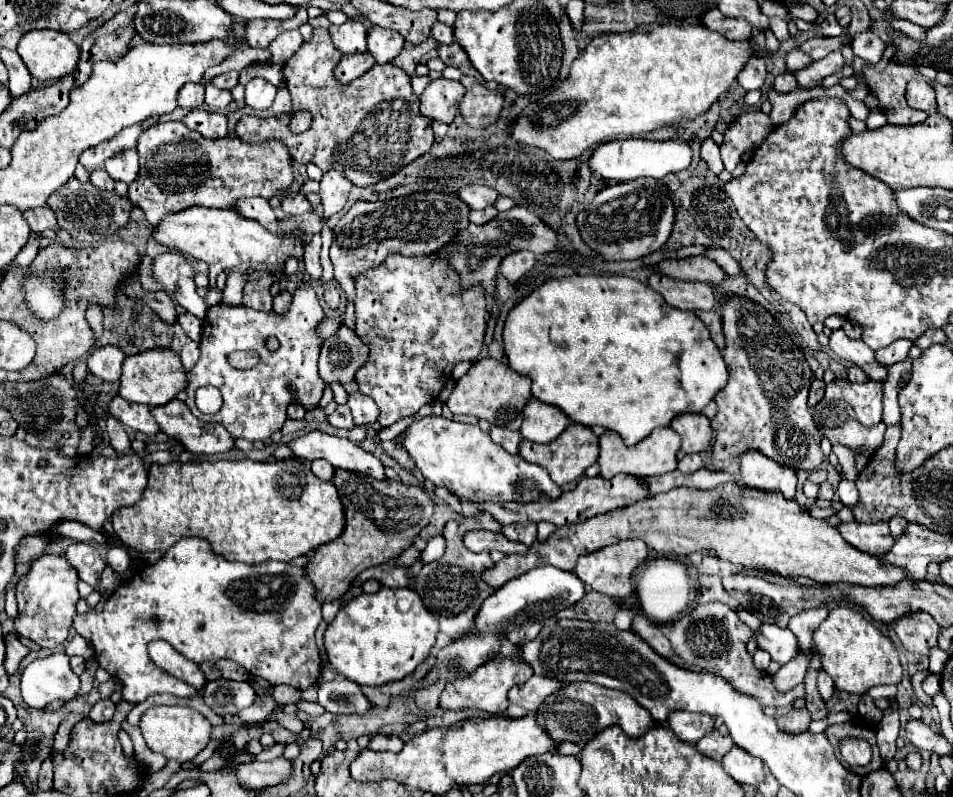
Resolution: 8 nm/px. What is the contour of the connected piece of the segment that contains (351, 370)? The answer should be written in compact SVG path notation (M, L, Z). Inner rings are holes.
M340 325L340 329L328 337L320 351L320 377L330 383L354 381L356 369L368 361L368 347L356 337L352 329Z

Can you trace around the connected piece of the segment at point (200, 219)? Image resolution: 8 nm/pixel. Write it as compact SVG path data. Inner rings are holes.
M194 205L192 209L184 209L184 213L164 217L164 221L154 227L152 237L160 245L176 249L182 255L206 261L210 267L209 287L216 287L216 275L220 271L230 271L242 263L264 263L280 267L292 255L296 259L302 259L302 239L298 239L298 235L274 235L264 227L256 225L256 221L226 209L208 209Z

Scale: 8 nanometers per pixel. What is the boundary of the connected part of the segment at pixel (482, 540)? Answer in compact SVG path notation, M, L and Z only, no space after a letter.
M468 531L464 535L464 545L474 553L498 549L504 555L512 555L528 551L528 547L522 545L520 541L508 541L502 533L492 533L492 531Z

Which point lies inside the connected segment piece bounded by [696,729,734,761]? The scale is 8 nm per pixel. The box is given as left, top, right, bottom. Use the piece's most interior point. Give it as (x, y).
(713, 745)

